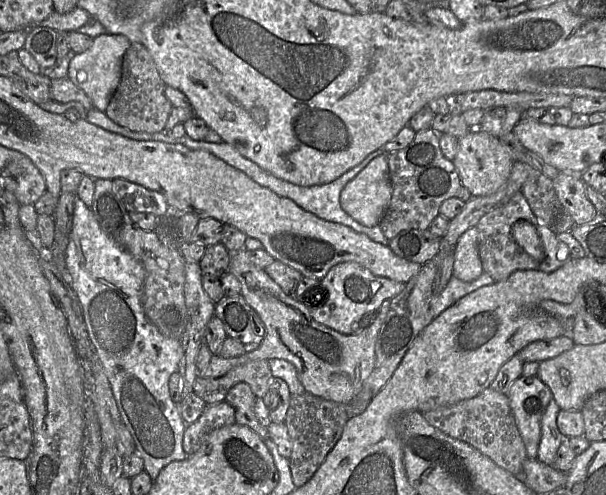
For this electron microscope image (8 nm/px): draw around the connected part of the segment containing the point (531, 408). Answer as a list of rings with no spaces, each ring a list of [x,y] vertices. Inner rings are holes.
[[[537,376],[519,377],[506,394],[527,458],[536,458],[541,438],[541,420],[554,401],[549,387]]]

